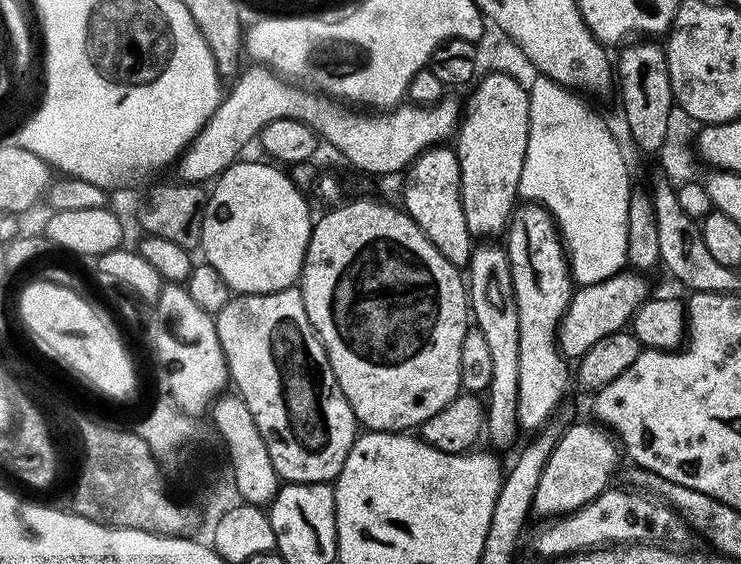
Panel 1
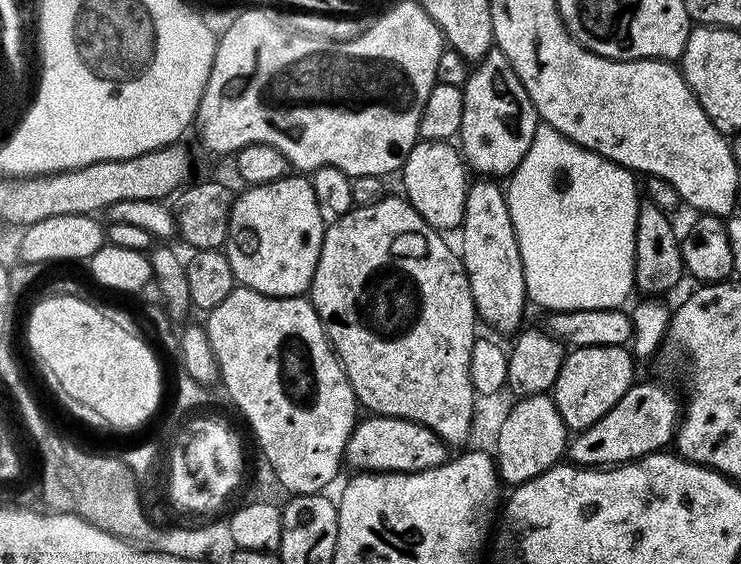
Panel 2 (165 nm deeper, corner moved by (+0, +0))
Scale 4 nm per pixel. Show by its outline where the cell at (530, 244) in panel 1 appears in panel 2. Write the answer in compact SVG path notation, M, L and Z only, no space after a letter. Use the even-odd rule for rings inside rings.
M551 395L525 396L517 399L515 403L513 408L507 409L506 421L494 451L500 479L510 486L524 484L538 474L544 473L553 464L559 463L567 451L567 442L570 438Z

